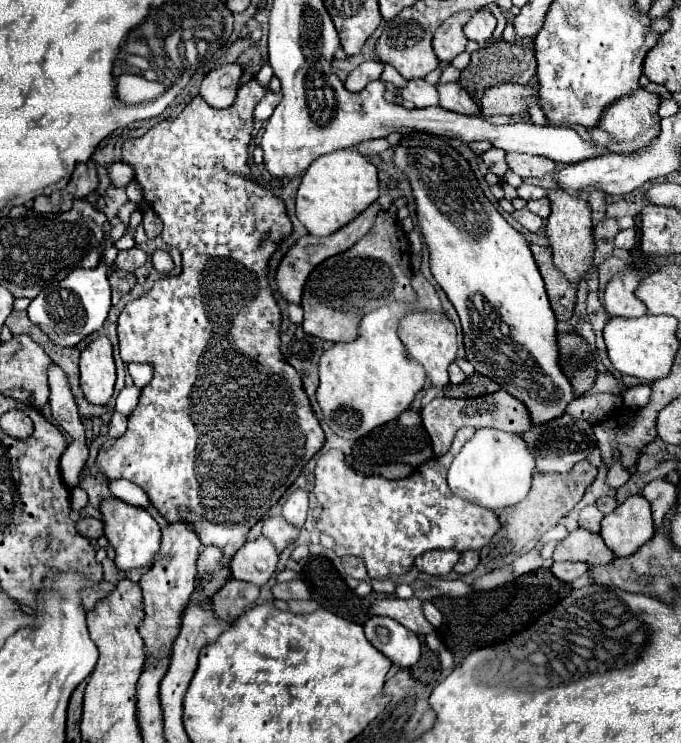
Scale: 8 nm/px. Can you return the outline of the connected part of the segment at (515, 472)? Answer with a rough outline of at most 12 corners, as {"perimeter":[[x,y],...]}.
{"perimeter":[[477,429],[453,459],[457,497],[499,513],[527,497],[519,435]]}

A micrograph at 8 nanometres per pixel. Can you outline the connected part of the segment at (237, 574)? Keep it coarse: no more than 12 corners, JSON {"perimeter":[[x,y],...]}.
{"perimeter":[[265,535],[233,555],[231,575],[263,585],[279,553]]}

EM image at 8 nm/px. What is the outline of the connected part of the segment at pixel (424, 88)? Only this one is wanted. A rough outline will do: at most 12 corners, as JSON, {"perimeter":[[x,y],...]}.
{"perimeter":[[411,79],[401,97],[417,109],[435,107],[437,91],[423,79]]}

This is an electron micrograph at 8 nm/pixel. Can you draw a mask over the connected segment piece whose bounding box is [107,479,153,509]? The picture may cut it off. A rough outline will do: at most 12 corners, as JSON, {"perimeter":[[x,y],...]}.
{"perimeter":[[127,479],[107,481],[117,499],[151,509],[151,499]]}

